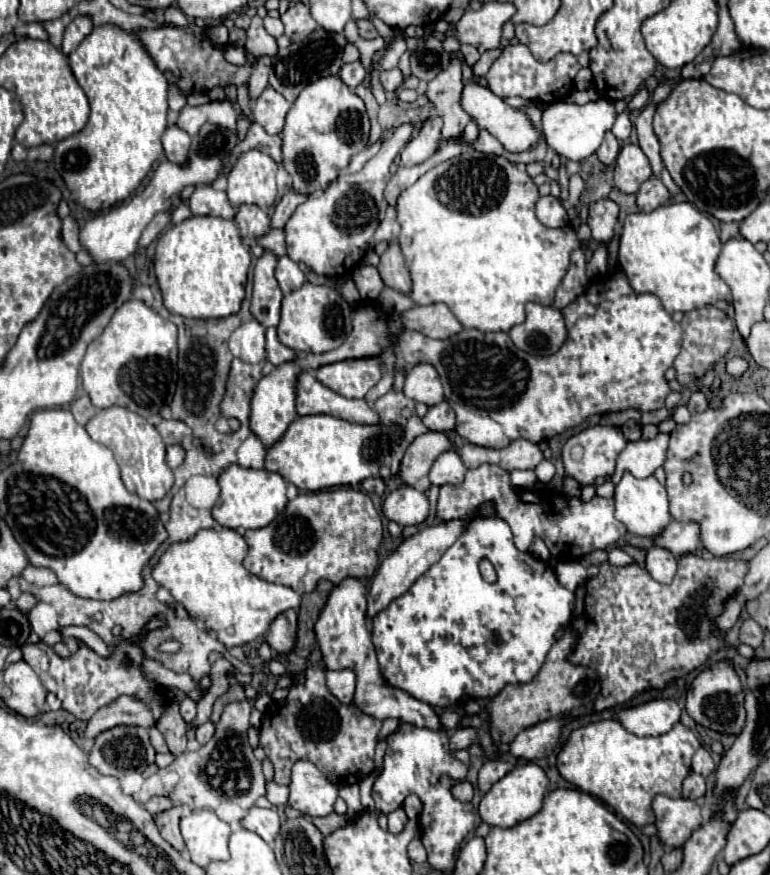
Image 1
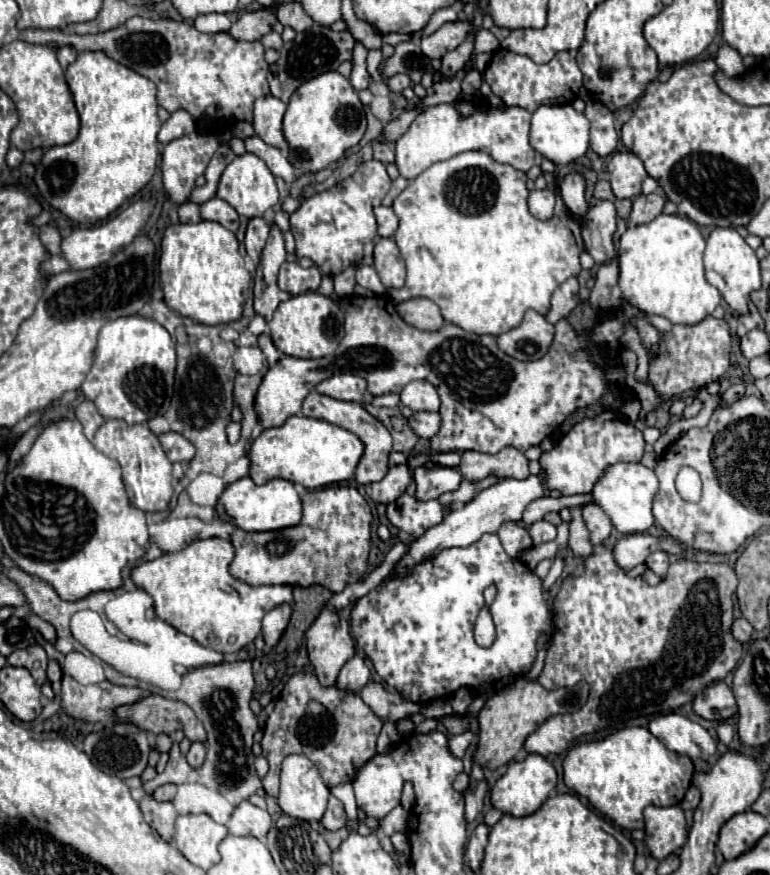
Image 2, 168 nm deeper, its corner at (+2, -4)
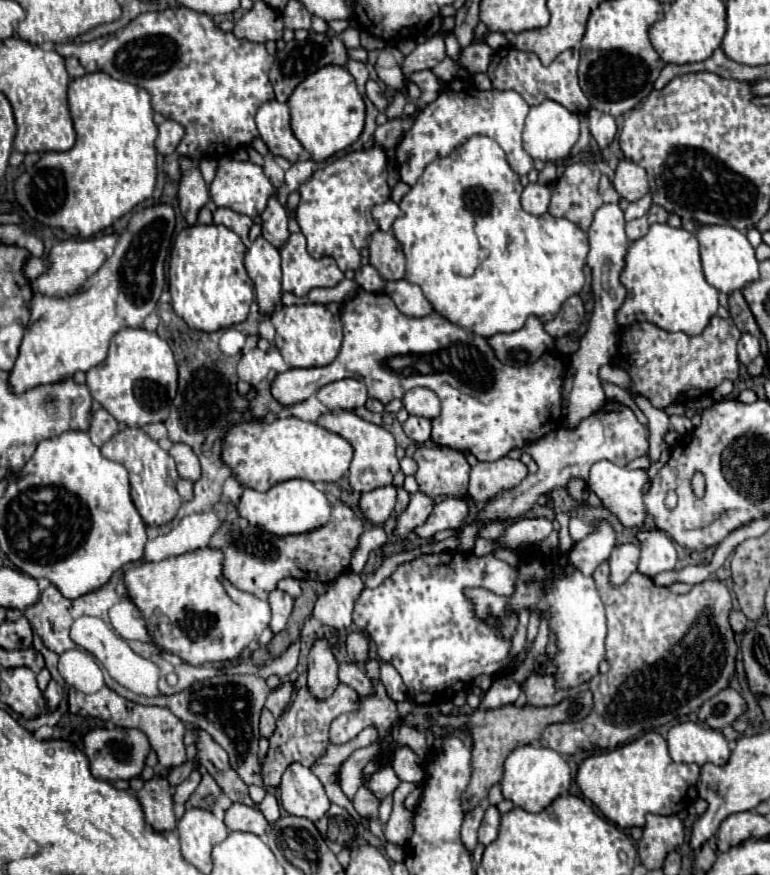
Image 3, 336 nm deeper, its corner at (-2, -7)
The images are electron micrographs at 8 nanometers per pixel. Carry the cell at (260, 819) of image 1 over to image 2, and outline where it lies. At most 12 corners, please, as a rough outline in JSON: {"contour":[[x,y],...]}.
{"contour":[[251,802],[235,808],[227,828],[265,842],[271,816]]}

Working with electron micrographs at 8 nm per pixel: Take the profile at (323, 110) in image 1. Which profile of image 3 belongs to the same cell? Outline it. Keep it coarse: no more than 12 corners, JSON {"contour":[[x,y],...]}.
{"contour":[[345,67],[307,75],[287,101],[293,135],[325,161],[355,143],[365,103]]}

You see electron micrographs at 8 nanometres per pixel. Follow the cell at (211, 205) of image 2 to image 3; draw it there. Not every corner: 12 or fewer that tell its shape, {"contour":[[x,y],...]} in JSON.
{"contour":[[219,207],[213,223],[233,229],[249,245],[253,219]]}

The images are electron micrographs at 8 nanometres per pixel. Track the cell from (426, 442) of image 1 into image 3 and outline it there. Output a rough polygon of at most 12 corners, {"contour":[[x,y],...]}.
{"contour":[[393,485],[363,493],[359,511],[383,525],[393,513]]}

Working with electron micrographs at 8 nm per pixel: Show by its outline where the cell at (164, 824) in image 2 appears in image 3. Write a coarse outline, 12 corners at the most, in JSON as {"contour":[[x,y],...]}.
{"contour":[[163,775],[143,783],[145,821],[173,831],[173,789]]}

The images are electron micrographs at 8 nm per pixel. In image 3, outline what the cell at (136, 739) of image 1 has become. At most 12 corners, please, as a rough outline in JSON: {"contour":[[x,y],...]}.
{"contour":[[93,729],[85,755],[97,779],[141,773],[149,739],[139,729]]}

